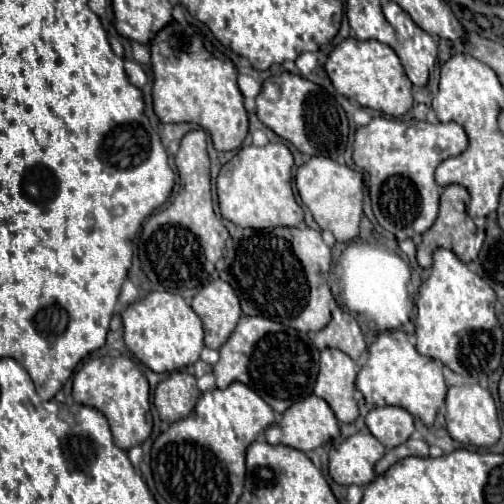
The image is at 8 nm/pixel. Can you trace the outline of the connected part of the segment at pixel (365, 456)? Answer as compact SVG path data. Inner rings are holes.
M357 432L329 452L329 474L341 486L367 486L375 480L375 464L385 452L373 434Z

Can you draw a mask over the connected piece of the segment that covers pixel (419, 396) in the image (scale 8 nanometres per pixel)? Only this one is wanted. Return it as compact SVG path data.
M391 330L377 336L377 340L369 346L367 364L359 370L355 384L369 404L401 406L409 410L409 414L417 416L425 426L433 426L447 394L443 364L429 356L421 356L413 338L403 330Z

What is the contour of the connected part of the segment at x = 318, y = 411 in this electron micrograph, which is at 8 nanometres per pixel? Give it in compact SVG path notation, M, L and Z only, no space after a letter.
M315 394L305 398L305 402L297 402L297 406L291 406L281 416L279 424L273 424L265 430L265 438L269 444L283 444L283 446L291 446L291 448L301 450L301 452L315 450L315 448L339 438L339 434L341 434L339 422L337 422L333 410L329 408L329 404L323 398L317 398Z

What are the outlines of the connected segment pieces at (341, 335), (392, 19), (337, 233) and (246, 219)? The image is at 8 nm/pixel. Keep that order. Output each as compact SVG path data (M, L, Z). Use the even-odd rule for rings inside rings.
M339 306L333 308L331 322L323 330L319 330L315 334L315 342L313 344L319 350L337 348L337 350L345 352L347 356L351 356L353 360L359 360L361 354L367 348L357 320L349 312L341 310Z
M387 2L383 6L383 14L387 22L397 32L397 56L415 86L425 86L429 80L429 72L435 66L437 58L437 40L421 30L411 16L401 10L399 4Z
M313 156L297 170L295 184L303 204L311 210L321 230L333 232L337 242L353 242L359 236L359 220L363 216L363 176L357 170L339 166L331 158Z
M269 142L263 148L243 146L219 172L217 196L221 216L241 228L295 228L303 222L303 208L297 204L291 184L293 154L283 142Z

